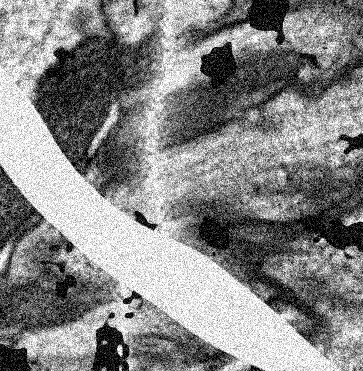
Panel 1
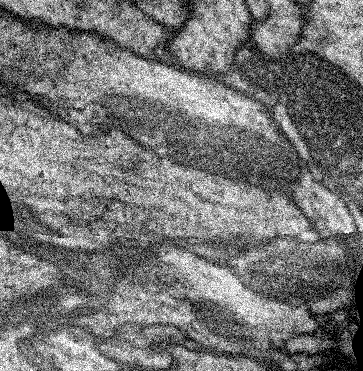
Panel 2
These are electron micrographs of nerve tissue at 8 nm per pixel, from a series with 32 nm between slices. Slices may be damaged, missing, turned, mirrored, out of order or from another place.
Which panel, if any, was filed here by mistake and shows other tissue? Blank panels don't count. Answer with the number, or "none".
none

